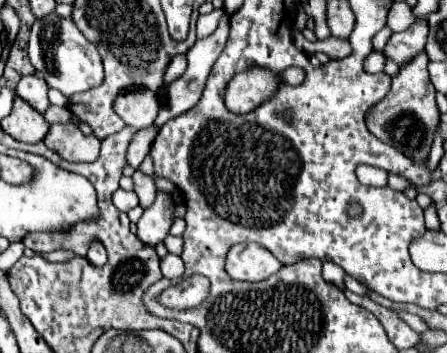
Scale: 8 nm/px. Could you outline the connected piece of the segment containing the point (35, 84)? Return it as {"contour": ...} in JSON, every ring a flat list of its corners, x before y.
{"contour":[[24,75,24,79,20,79,20,83,16,85,16,95,40,113,44,113,50,105,46,93,48,85,44,83,44,79,40,79,40,75]]}

